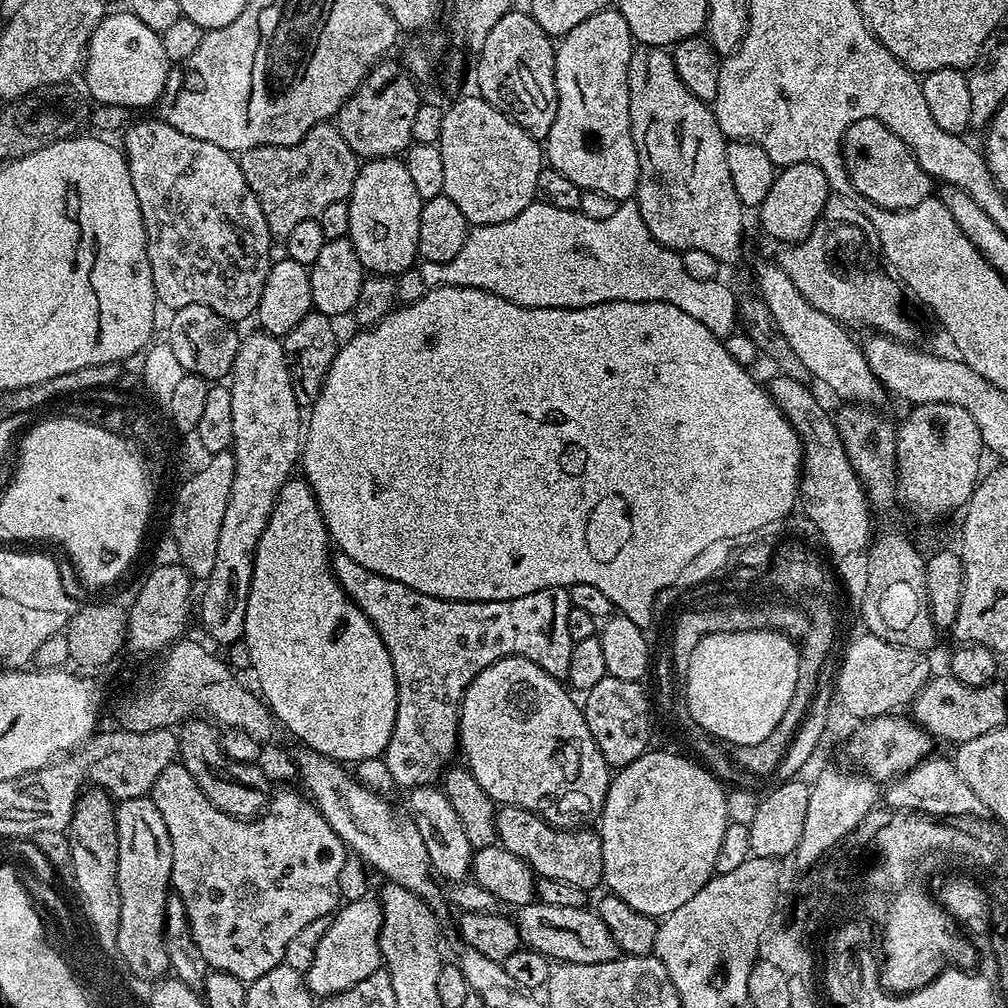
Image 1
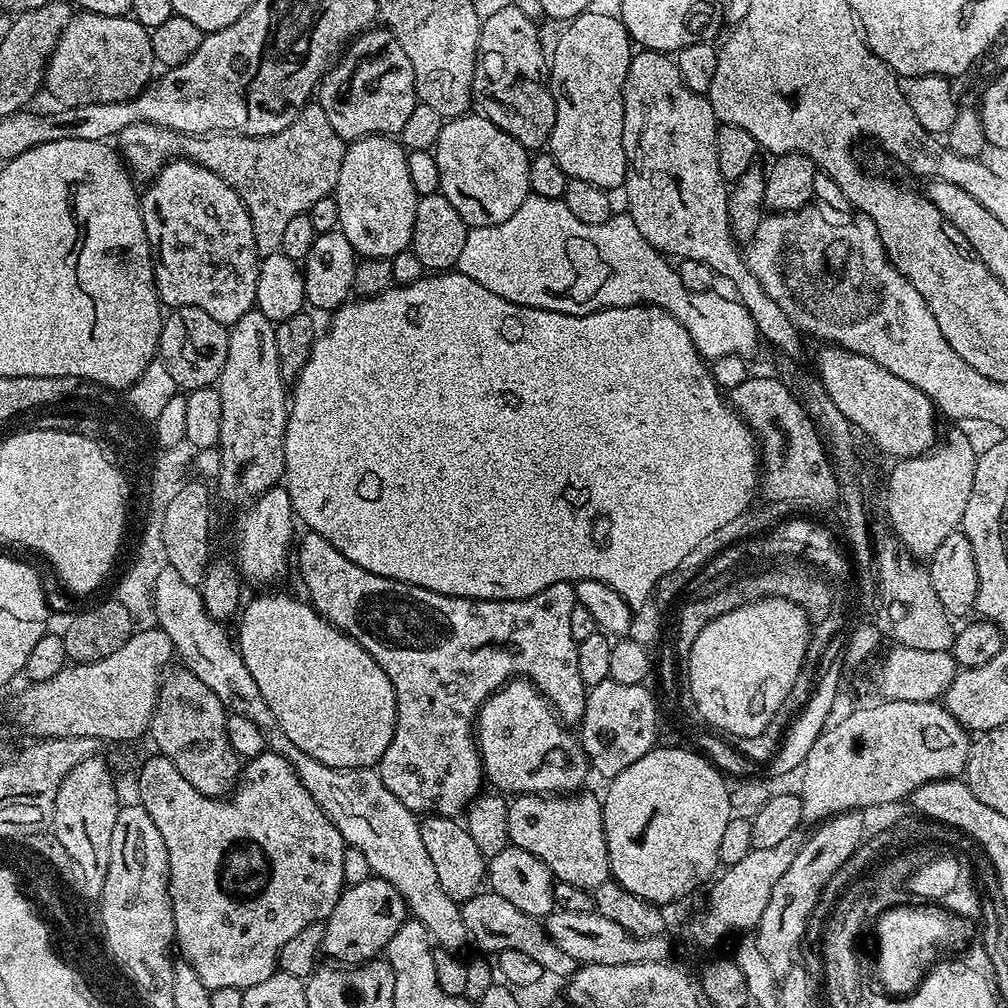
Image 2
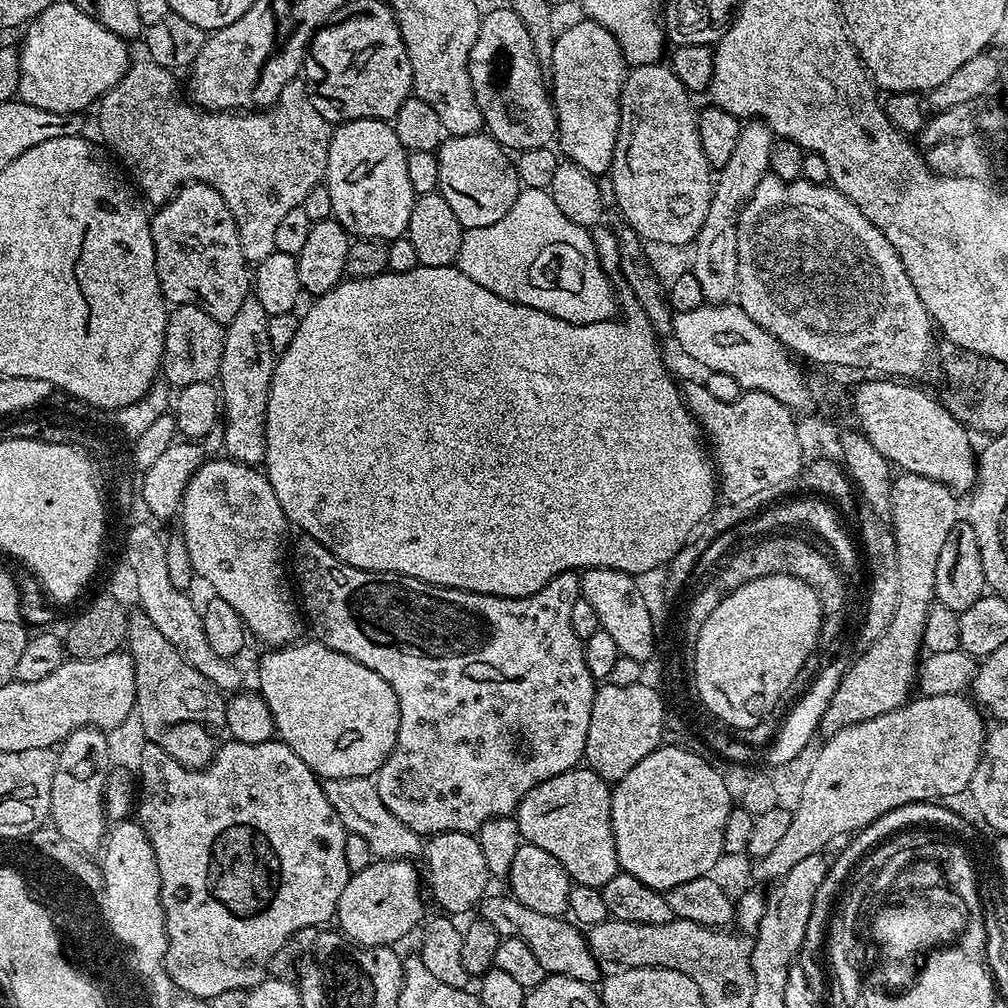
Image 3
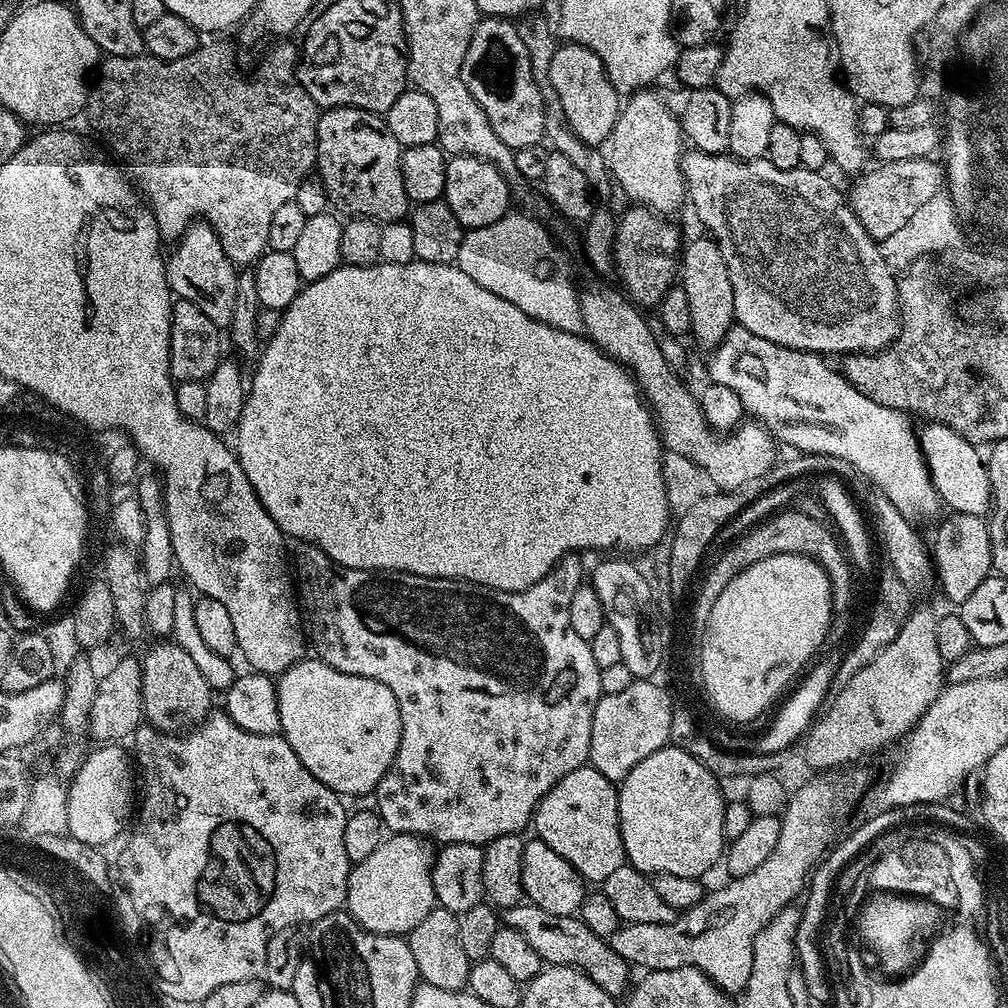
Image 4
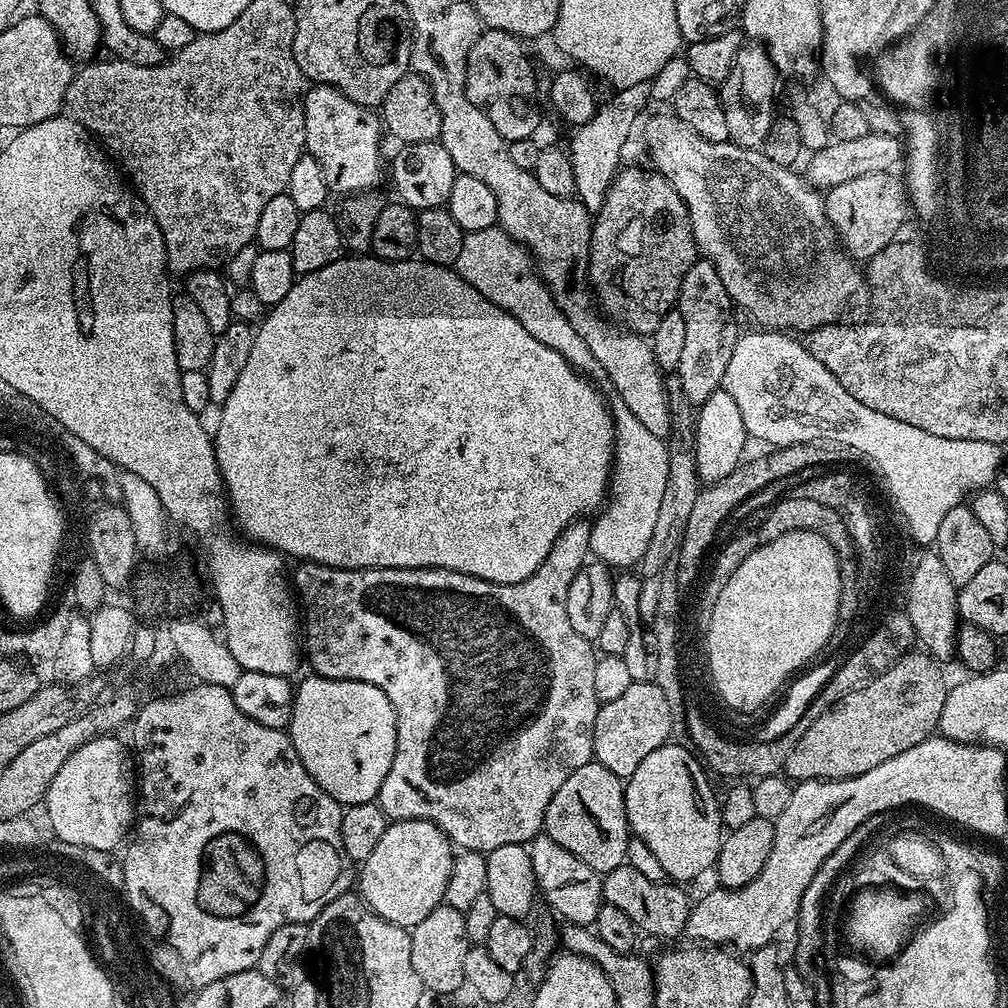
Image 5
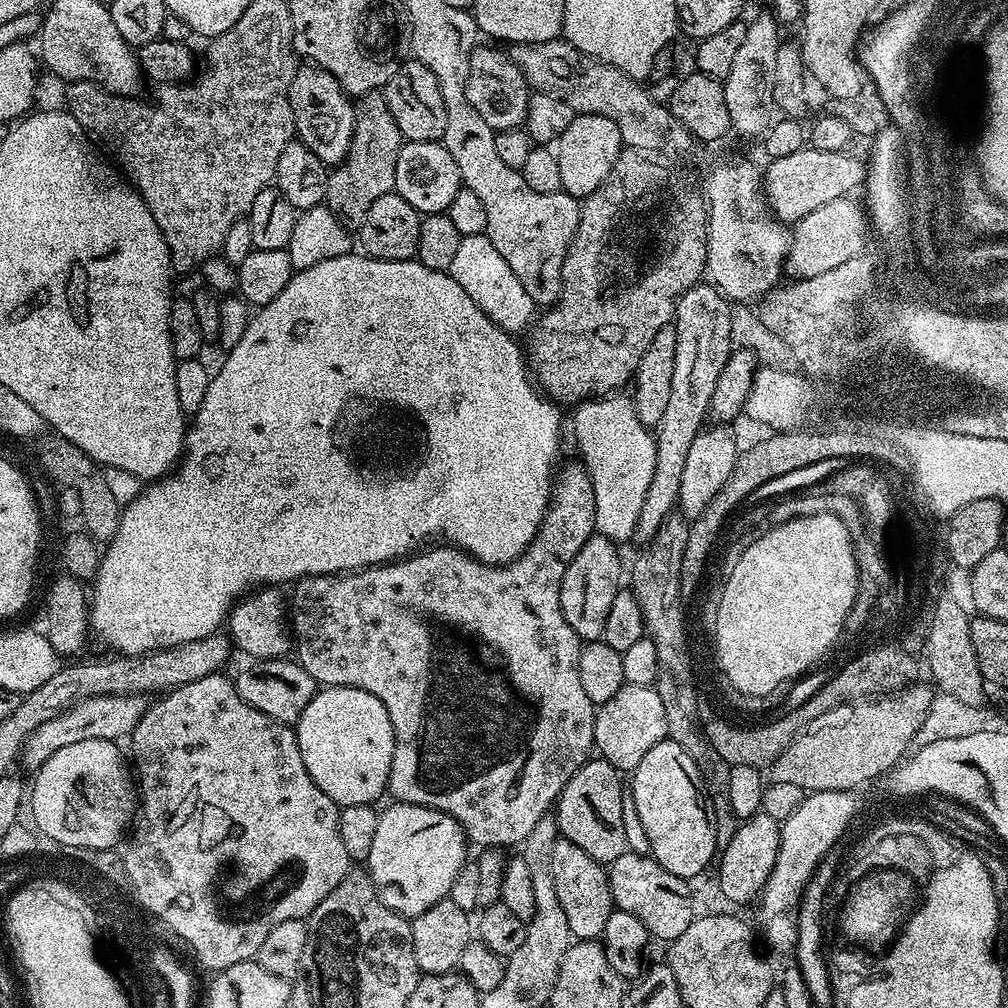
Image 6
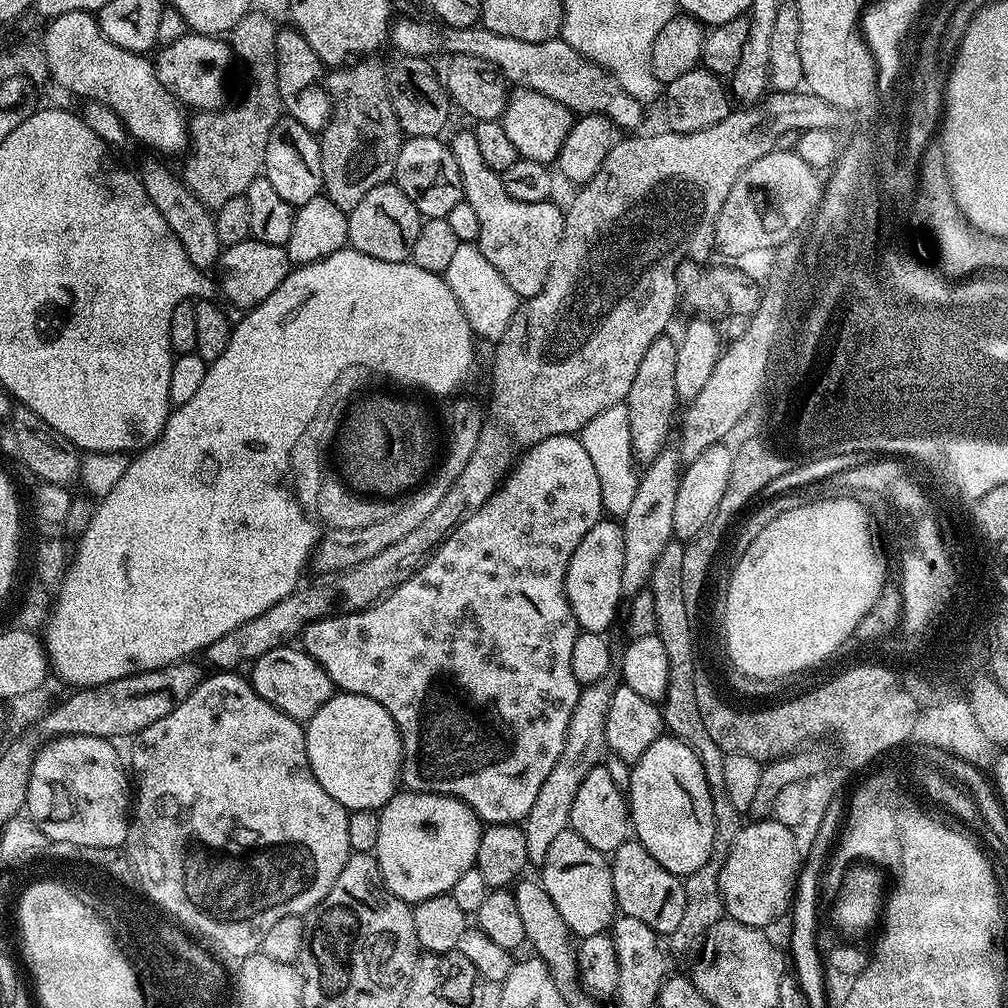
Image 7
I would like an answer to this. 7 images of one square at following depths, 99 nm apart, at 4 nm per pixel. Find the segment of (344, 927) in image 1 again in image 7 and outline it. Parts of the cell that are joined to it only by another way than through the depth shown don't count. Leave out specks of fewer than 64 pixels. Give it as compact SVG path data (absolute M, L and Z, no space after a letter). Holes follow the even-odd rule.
M397 791L379 809L378 846L374 853L384 884L398 898L413 906L426 898L451 893L454 882L466 874L476 863L482 821L470 806L452 796L439 796L429 792Z

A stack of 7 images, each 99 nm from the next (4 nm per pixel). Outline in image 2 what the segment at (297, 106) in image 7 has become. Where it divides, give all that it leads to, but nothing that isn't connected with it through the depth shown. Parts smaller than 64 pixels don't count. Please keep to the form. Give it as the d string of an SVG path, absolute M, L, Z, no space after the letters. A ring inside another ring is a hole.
M367 136L351 141L344 149L334 195L340 219L338 230L346 234L350 246L361 257L386 260L409 251L418 197L414 182L410 182L408 152L399 139Z

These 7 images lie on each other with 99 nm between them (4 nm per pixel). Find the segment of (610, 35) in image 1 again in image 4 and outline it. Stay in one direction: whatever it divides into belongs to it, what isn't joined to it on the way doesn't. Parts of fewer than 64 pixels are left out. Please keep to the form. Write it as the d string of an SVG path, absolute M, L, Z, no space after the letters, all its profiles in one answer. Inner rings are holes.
M561 43L550 62L550 82L562 102L566 121L583 143L600 146L614 130L622 107L621 93L614 90L606 66L594 50L581 44Z

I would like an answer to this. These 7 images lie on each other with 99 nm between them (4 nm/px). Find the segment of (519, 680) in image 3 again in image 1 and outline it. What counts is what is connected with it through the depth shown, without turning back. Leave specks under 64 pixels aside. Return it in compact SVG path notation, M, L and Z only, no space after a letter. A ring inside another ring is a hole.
M337 551L330 560L330 571L335 577L340 589L360 608L362 614L366 616L374 630L382 638L386 650L390 654L390 662L394 666L394 678L396 679L396 689L398 690L398 710L396 711L396 721L394 730L390 734L390 742L386 746L382 757L386 770L390 770L390 778L397 789L411 790L413 788L423 788L432 786L441 779L442 773L453 763L452 755L457 755L458 741L460 738L460 703L470 686L470 682L479 672L486 670L494 662L498 662L507 656L521 656L546 670L551 676L557 678L567 677L570 670L570 650L572 649L572 639L570 638L570 629L566 627L566 618L570 615L573 608L572 599L568 596L566 588L547 588L538 590L534 594L526 594L522 598L513 600L443 600L434 598L430 594L418 594L418 590L410 590L410 586L402 586L402 582L394 582L382 574L374 574L366 570L366 566L358 566L354 558L347 556L345 552Z

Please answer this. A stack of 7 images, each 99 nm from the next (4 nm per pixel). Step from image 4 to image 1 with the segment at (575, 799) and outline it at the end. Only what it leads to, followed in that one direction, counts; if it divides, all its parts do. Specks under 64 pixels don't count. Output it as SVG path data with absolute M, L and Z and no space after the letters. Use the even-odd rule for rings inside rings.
M506 804L496 813L496 839L510 854L518 854L527 862L537 877L558 878L558 882L570 882L585 890L599 889L604 883L599 831L556 828L530 810Z

